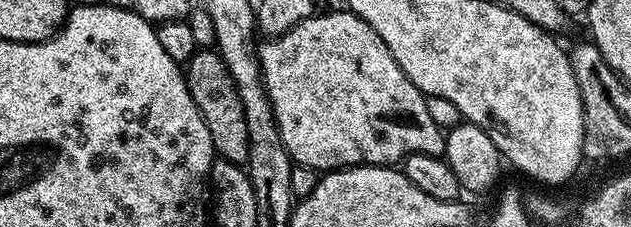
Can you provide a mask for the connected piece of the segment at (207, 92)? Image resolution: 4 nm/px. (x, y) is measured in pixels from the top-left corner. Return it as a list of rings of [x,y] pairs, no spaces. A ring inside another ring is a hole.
[[[200,48],[196,50],[190,62],[186,63],[185,73],[189,96],[193,96],[193,104],[197,104],[197,108],[205,120],[205,128],[209,128],[209,136],[215,145],[216,155],[247,155],[249,152],[249,128],[245,124],[245,108],[241,104],[237,84],[229,72],[225,60],[219,55],[218,49]]]

